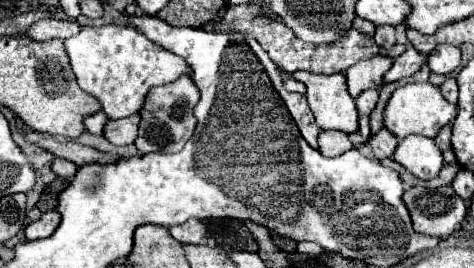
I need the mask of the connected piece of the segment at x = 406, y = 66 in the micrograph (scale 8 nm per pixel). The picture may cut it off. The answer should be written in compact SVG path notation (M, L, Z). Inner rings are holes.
M408 48L402 56L398 56L392 64L392 68L384 74L384 84L390 84L390 82L396 82L400 78L408 78L412 76L414 72L420 70L420 66L426 62L426 56L418 54L414 48Z

